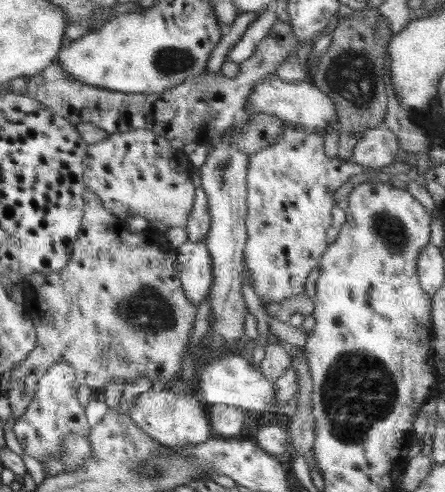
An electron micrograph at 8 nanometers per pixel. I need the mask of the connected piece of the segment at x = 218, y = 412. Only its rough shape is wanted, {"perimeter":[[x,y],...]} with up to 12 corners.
{"perimeter":[[209,405],[215,437],[232,438],[243,426],[245,410]]}

